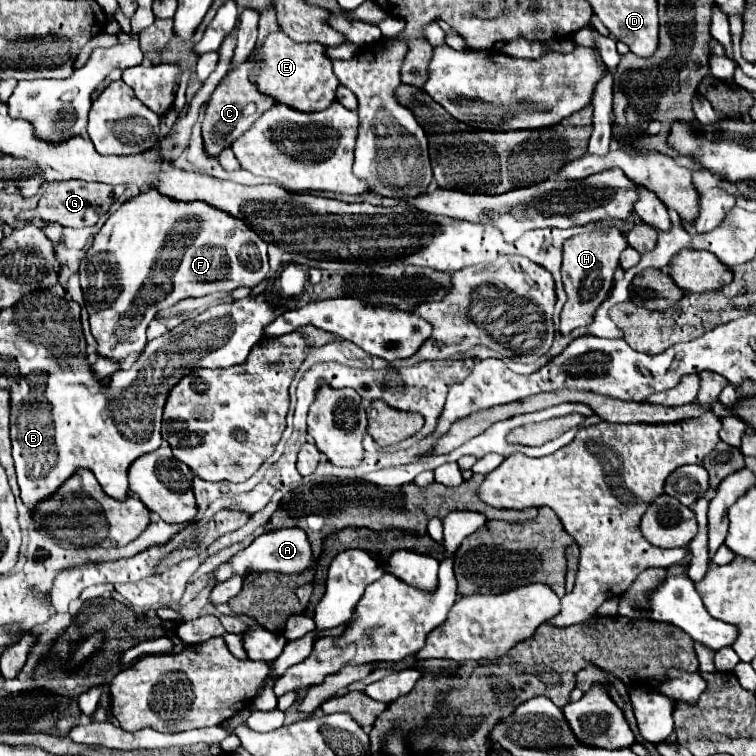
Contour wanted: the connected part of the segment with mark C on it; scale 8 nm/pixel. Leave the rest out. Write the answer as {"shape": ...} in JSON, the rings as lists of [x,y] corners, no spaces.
{"shape":[[[250,58],[242,62],[242,66],[238,66],[236,70],[224,76],[224,80],[218,84],[212,98],[208,100],[206,116],[202,120],[202,140],[204,140],[204,150],[208,156],[220,156],[224,148],[232,146],[232,142],[238,140],[260,118],[260,114],[264,114],[270,106],[274,106],[274,100],[266,94],[260,94],[254,88],[254,84],[248,80],[250,72],[256,70],[256,66],[258,64]]]}

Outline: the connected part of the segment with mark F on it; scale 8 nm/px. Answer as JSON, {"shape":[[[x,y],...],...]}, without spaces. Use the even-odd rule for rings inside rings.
{"shape":[[[154,188],[140,192],[106,220],[80,264],[80,284],[86,300],[86,310],[90,314],[91,333],[98,344],[98,356],[116,362],[124,362],[128,356],[140,354],[144,350],[146,328],[158,310],[174,306],[184,298],[196,298],[210,292],[230,292],[240,286],[254,288],[266,276],[266,242],[242,220],[214,210],[204,202],[178,202],[166,198]],[[242,246],[246,246],[246,266],[242,266]]]}

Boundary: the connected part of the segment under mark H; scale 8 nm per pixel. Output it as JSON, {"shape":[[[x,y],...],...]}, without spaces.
{"shape":[[[616,228],[610,230],[608,236],[600,232],[584,232],[576,234],[564,244],[564,262],[562,262],[562,280],[568,294],[568,302],[564,304],[560,316],[560,334],[570,334],[574,328],[588,326],[594,318],[594,310],[608,298],[610,288],[614,284],[614,272],[618,268],[620,252],[626,248],[626,240],[622,232]]]}

